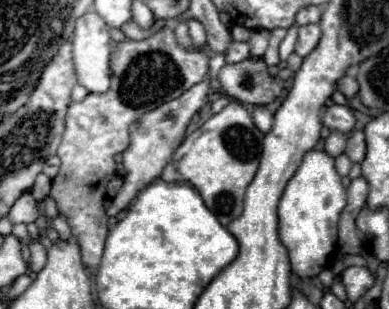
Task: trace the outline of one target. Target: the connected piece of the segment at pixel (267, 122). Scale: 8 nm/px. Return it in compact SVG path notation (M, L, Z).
M255 108L253 110L253 122L261 132L269 132L273 124L273 114L267 108Z

